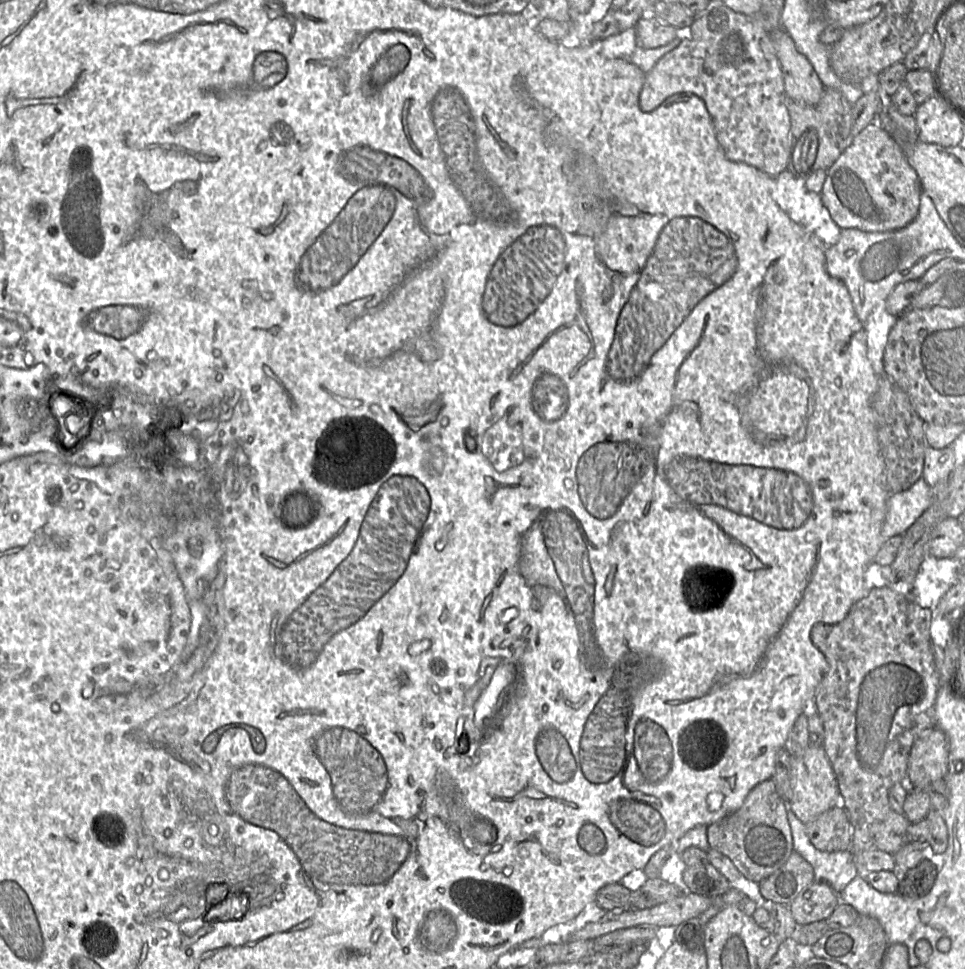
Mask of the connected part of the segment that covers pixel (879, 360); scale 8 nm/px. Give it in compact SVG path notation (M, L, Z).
M885 301L875 306L864 324L867 337L867 357L876 374L884 374L884 351L889 333L897 317L886 309Z

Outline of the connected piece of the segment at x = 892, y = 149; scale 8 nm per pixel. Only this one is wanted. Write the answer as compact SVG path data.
M879 117L858 133L827 170L820 193L841 229L887 232L904 228L918 215L922 186L899 144L879 124Z

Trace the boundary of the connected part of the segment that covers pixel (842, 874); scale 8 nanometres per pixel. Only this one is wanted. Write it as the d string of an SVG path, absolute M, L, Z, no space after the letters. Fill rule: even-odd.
M786 804L786 809L794 851L811 864L814 870L814 881L826 882L837 894L840 894L858 876L852 851L818 850L808 838L805 825L796 817L789 804Z

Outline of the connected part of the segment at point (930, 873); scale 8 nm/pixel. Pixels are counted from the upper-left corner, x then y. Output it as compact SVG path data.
M923 858L915 867L906 871L898 871L898 892L905 898L920 898L932 889L938 871L937 866L929 858Z

